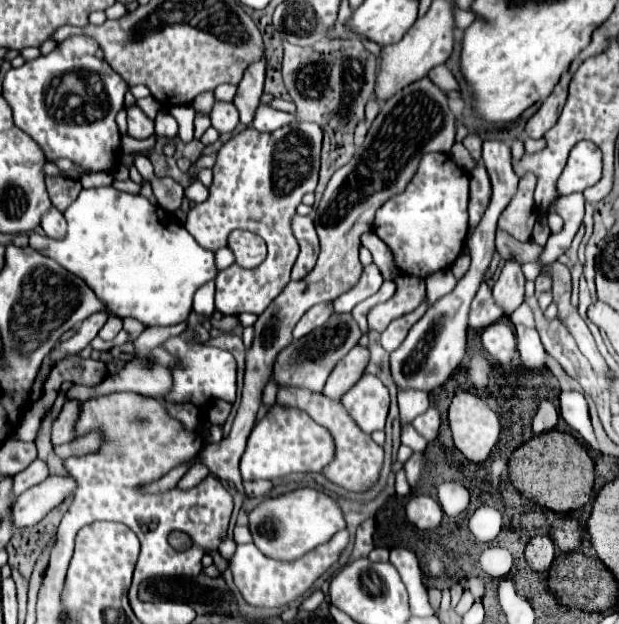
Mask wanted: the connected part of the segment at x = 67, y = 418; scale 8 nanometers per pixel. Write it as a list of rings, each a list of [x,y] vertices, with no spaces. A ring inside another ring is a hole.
[[[69,399],[63,405],[63,411],[53,423],[53,433],[51,433],[53,445],[73,441],[73,425],[77,425],[77,405],[81,405],[81,399]]]

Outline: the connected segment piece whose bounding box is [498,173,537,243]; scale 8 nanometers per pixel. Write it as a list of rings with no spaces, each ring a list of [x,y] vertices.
[[[525,173],[519,181],[517,195],[511,199],[509,207],[501,213],[499,229],[507,231],[511,237],[527,243],[531,241],[531,229],[537,219],[537,209],[533,209],[533,189],[537,185],[537,177],[533,173]]]

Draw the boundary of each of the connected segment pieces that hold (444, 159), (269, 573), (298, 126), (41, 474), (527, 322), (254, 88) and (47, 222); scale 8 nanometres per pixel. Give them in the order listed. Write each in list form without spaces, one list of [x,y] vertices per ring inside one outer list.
[[[429,153],[421,159],[417,173],[409,181],[403,193],[385,201],[375,215],[373,231],[391,249],[397,269],[403,275],[429,277],[437,269],[449,269],[463,249],[463,237],[467,237],[467,203],[469,203],[469,175],[453,163],[447,153]]]
[[[343,529],[337,535],[333,535],[325,545],[319,545],[317,549],[313,549],[313,553],[305,553],[305,557],[299,557],[297,561],[277,561],[265,557],[253,543],[237,545],[237,551],[231,559],[235,585],[239,587],[245,601],[255,607],[283,607],[293,599],[301,597],[339,559],[347,543],[349,543],[349,533],[347,529]]]
[[[293,123],[273,133],[247,127],[219,149],[209,197],[187,213],[185,229],[201,247],[213,252],[227,245],[227,235],[233,229],[253,231],[269,247],[267,259],[259,267],[243,269],[231,265],[217,275],[215,307],[223,315],[241,315],[245,311],[259,315],[289,283],[293,261],[299,255],[291,221],[303,195],[317,187],[321,141],[323,133],[317,123]]]
[[[39,457],[21,473],[15,475],[15,483],[13,483],[13,491],[15,495],[21,495],[23,491],[27,491],[29,487],[45,481],[49,477],[49,467],[45,461],[41,461]]]
[[[527,301],[521,303],[519,309],[515,309],[515,313],[511,315],[511,321],[517,325],[517,323],[523,323],[525,327],[535,327],[535,317],[533,317],[533,309],[527,305]]]
[[[257,61],[245,71],[245,77],[237,87],[237,95],[235,95],[233,103],[239,109],[243,125],[251,125],[251,121],[253,121],[255,109],[261,103],[263,81],[265,81],[265,61]]]
[[[55,207],[41,219],[41,227],[43,227],[45,235],[51,237],[51,239],[65,237],[65,225],[67,225],[67,221],[65,221],[63,213],[57,211]]]

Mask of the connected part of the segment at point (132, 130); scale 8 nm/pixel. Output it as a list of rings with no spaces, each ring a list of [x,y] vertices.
[[[133,105],[127,109],[127,133],[135,139],[147,139],[153,135],[153,121],[145,117],[145,113]]]

